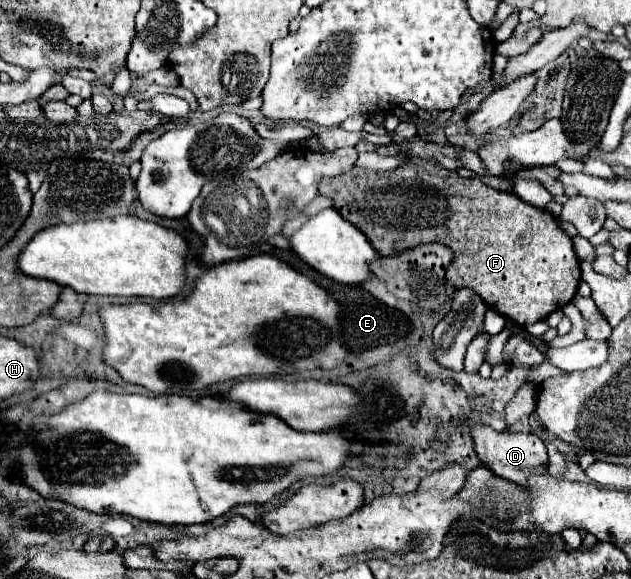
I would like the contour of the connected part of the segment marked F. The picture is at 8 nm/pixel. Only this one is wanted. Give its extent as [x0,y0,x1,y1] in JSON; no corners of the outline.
[321,157,581,325]

